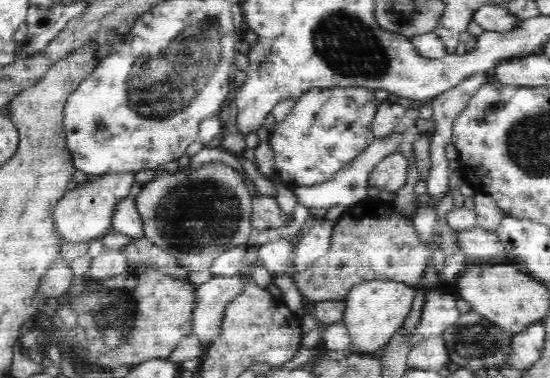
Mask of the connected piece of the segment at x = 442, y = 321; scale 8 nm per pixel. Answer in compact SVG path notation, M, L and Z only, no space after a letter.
M445 286L428 288L422 307L420 323L417 325L418 338L442 334L460 317L456 308L457 296Z

